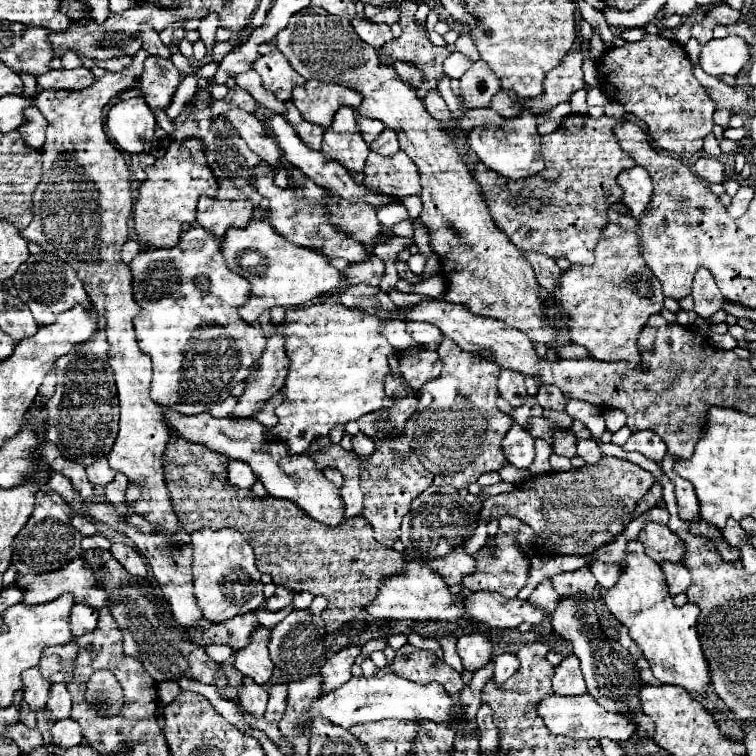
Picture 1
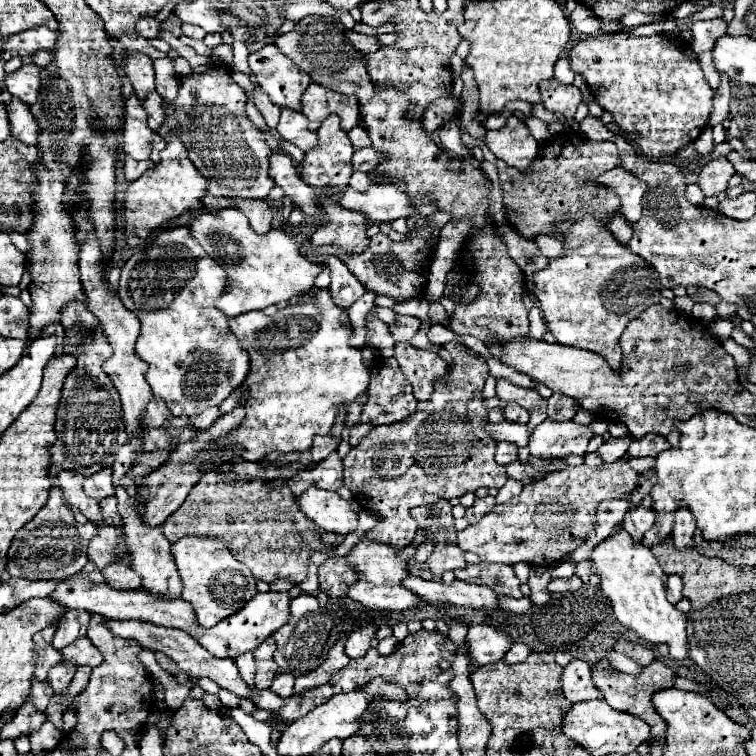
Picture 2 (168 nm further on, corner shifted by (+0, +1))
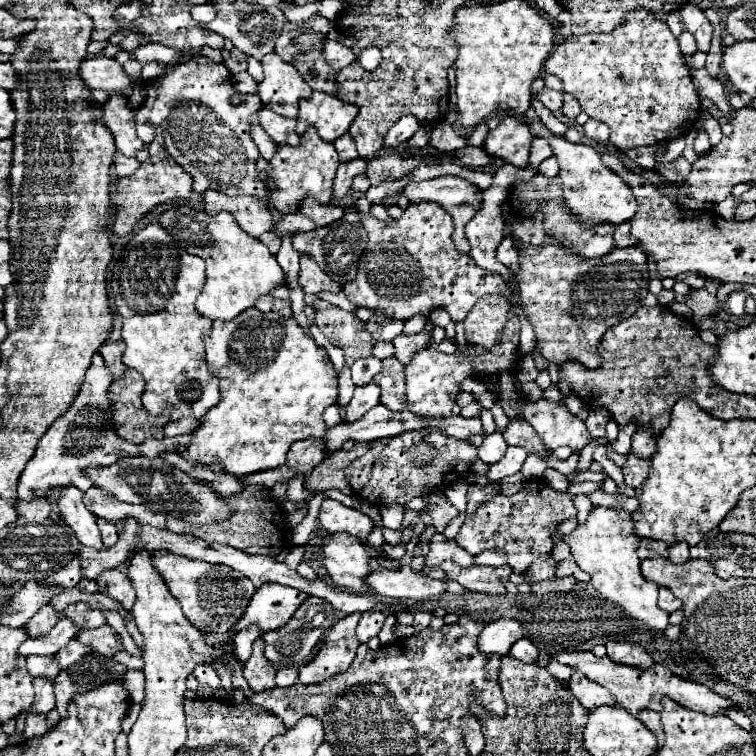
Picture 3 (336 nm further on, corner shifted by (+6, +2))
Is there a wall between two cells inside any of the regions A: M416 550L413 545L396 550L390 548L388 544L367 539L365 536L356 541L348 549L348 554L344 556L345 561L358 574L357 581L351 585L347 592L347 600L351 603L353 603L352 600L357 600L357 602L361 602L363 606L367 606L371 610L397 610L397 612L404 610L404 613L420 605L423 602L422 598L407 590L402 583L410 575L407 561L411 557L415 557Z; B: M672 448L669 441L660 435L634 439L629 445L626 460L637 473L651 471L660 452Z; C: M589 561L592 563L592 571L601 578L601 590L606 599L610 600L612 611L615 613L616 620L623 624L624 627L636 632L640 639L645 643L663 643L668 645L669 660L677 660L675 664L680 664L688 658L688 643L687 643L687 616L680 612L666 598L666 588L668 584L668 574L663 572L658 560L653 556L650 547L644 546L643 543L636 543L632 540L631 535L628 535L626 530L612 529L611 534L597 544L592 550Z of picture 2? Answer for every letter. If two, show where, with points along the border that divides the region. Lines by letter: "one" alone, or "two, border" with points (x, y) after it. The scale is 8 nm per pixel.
A: one
B: two, border (627, 456), (649, 456), (655, 459)
C: one

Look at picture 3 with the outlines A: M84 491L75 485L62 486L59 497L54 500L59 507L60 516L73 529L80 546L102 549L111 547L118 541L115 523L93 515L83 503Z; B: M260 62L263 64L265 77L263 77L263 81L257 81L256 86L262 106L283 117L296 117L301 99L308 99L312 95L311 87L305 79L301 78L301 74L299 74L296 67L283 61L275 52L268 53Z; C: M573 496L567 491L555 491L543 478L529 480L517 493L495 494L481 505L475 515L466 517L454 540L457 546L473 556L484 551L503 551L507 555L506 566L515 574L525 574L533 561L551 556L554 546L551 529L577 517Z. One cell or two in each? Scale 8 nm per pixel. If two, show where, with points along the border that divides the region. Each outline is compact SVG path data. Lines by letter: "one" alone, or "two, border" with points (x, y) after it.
A: two, border (98, 518), (95, 522), (103, 545)
B: one
C: one

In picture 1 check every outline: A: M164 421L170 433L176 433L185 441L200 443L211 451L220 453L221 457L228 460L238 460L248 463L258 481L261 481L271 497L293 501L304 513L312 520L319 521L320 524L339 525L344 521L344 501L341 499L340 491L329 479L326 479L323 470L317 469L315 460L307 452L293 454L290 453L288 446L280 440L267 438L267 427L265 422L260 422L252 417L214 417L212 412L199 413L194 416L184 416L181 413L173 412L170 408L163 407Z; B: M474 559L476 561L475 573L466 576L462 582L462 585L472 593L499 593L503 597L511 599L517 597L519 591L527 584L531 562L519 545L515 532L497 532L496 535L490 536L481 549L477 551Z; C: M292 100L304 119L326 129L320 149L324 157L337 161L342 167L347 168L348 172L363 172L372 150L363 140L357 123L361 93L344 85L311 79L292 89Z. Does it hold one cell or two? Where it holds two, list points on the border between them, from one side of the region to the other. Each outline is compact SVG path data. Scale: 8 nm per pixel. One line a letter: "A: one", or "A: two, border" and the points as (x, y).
A: one
B: one
C: two, border (357, 108), (347, 105), (341, 106), (335, 112), (331, 124), (326, 130)

